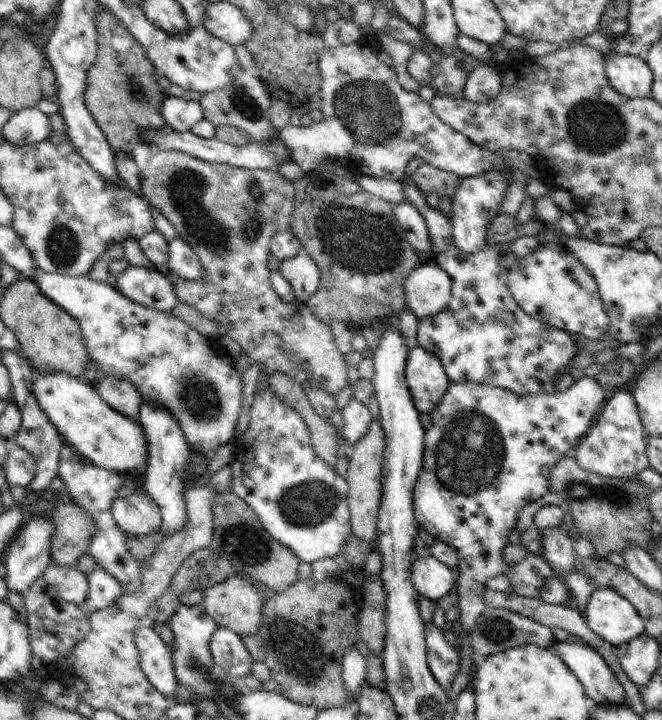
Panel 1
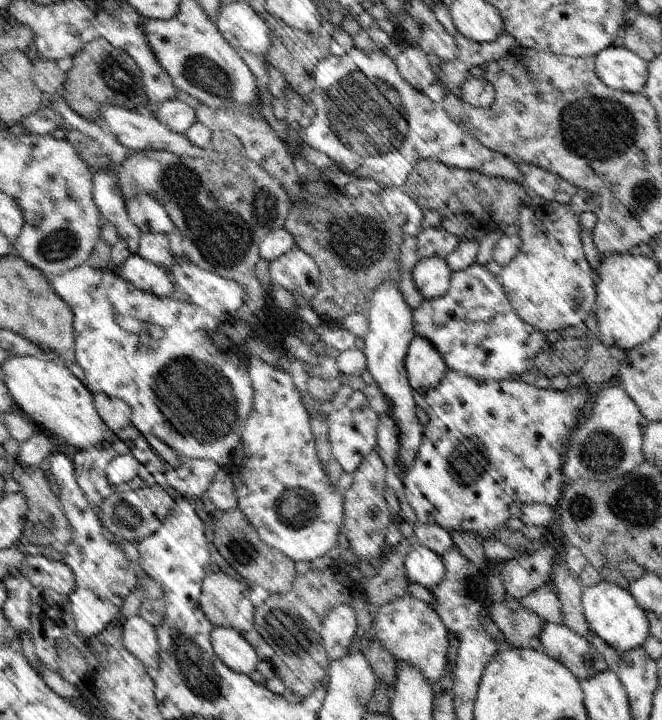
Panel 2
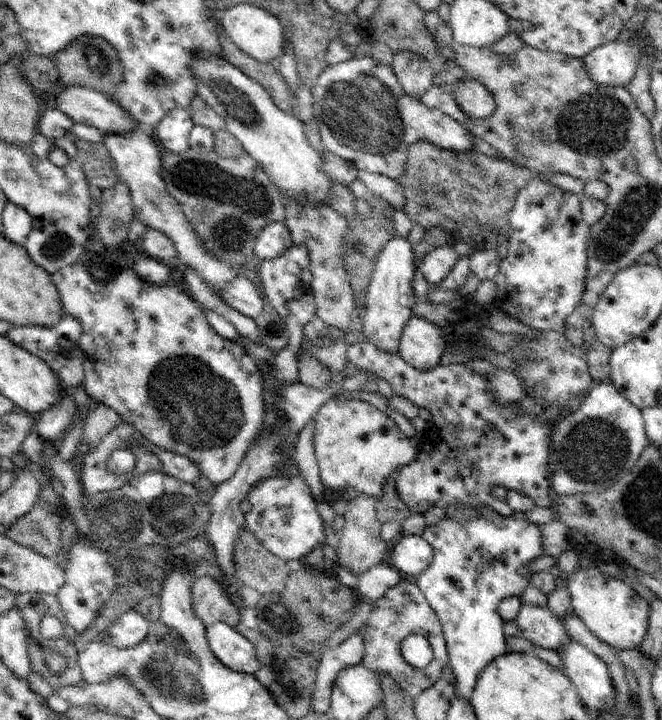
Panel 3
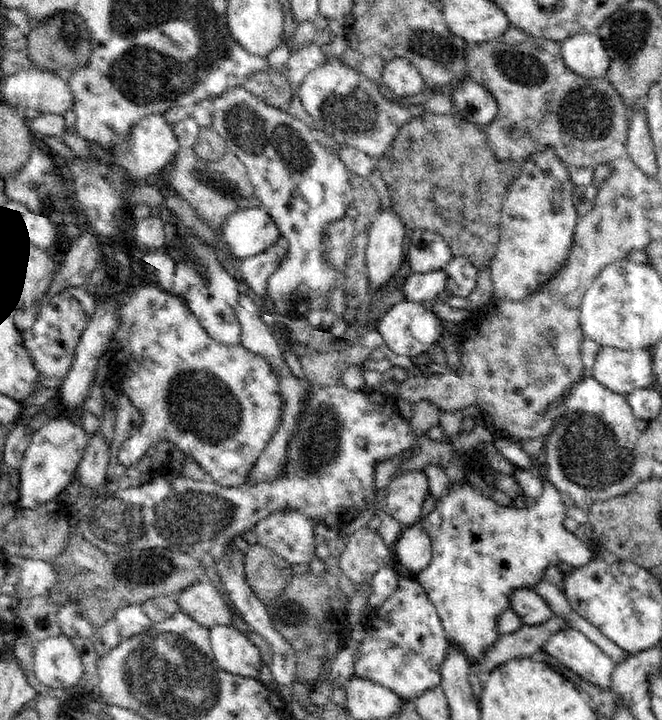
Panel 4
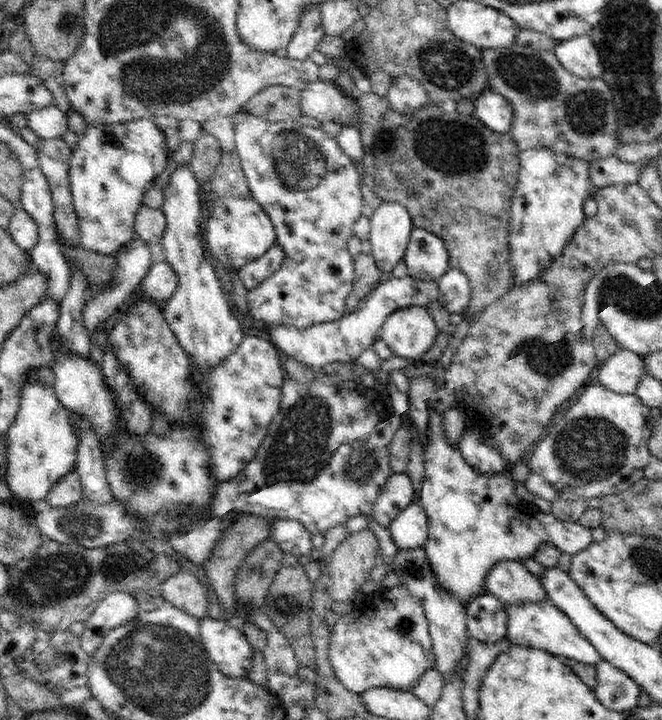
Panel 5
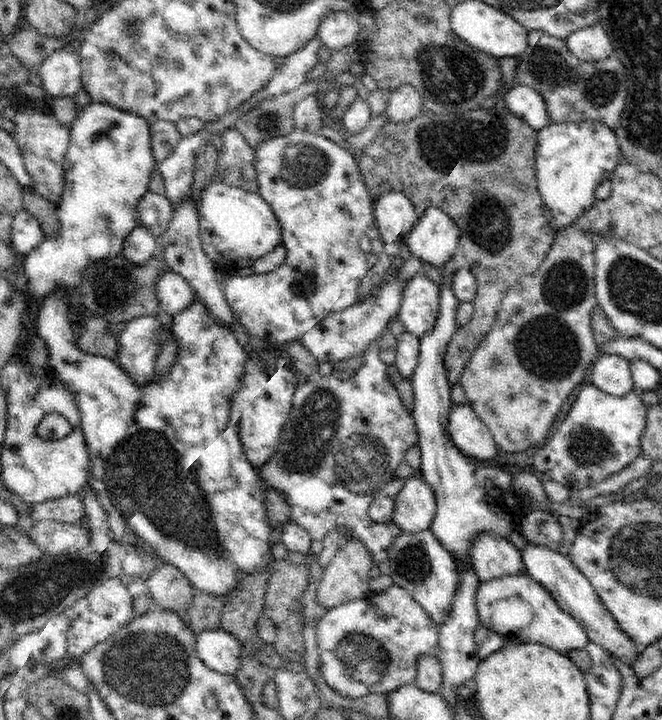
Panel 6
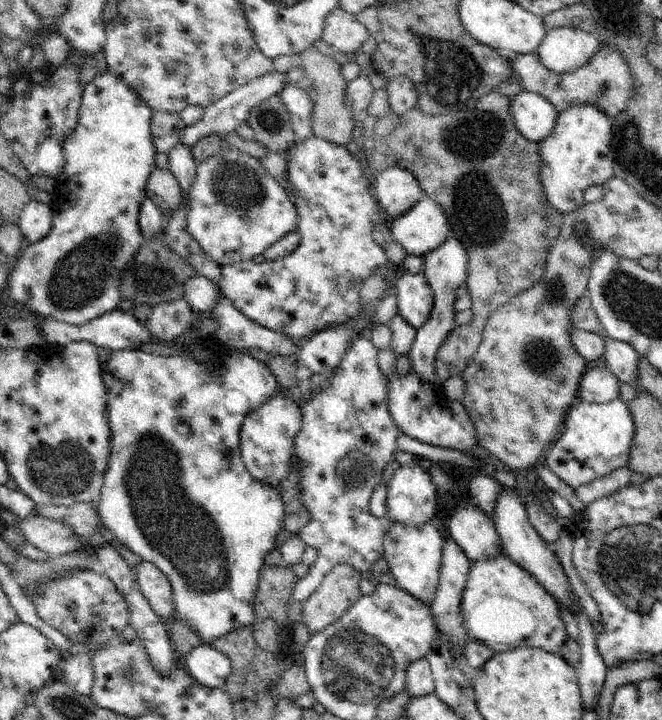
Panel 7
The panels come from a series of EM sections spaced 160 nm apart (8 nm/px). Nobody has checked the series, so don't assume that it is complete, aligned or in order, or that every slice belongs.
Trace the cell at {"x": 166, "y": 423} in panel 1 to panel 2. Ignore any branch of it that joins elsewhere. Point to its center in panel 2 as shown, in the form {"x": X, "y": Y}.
{"x": 191, "y": 682}

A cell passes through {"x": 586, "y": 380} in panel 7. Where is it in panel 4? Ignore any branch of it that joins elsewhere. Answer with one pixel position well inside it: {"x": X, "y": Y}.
{"x": 624, "y": 372}

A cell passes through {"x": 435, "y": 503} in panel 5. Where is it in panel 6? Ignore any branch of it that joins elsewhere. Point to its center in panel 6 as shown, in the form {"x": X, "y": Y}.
{"x": 471, "y": 500}

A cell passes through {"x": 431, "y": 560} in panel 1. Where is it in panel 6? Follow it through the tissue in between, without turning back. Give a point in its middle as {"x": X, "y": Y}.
{"x": 415, "y": 507}

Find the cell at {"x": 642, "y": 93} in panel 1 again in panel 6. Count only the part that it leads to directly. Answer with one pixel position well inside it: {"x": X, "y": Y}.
{"x": 591, "y": 44}

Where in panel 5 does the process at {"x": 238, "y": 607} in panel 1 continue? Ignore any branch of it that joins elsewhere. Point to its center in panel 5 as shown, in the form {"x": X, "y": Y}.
{"x": 184, "y": 590}

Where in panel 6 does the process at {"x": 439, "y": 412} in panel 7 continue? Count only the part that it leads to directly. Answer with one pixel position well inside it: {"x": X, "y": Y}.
{"x": 472, "y": 436}

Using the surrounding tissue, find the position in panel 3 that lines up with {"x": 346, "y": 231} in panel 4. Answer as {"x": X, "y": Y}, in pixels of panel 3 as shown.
{"x": 355, "y": 234}

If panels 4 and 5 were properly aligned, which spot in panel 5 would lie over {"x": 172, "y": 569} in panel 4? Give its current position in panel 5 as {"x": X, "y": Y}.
{"x": 170, "y": 561}

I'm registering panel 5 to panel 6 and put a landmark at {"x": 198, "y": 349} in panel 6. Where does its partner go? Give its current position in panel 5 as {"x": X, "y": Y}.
{"x": 197, "y": 346}

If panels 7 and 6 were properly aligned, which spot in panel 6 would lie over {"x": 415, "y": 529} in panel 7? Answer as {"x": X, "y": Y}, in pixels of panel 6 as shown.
{"x": 421, "y": 521}

